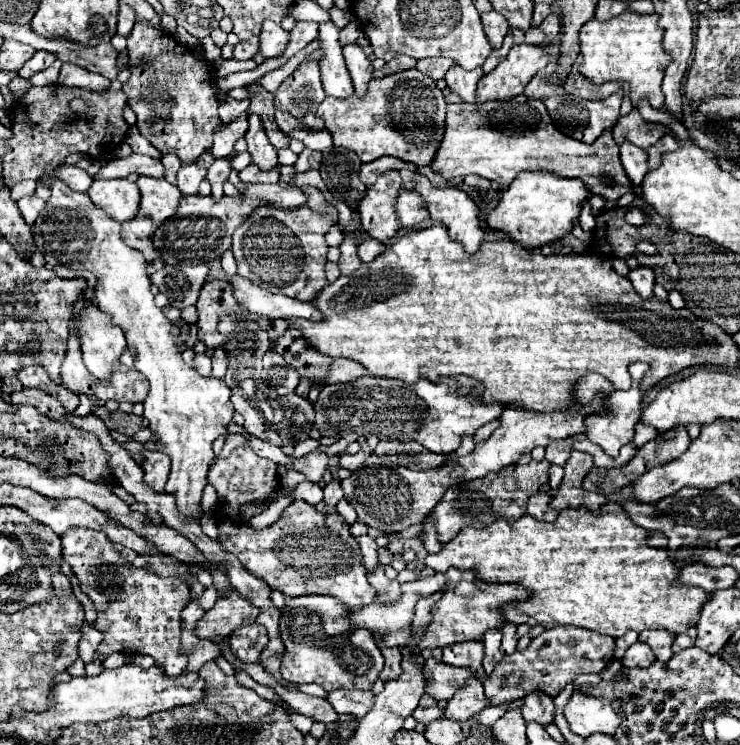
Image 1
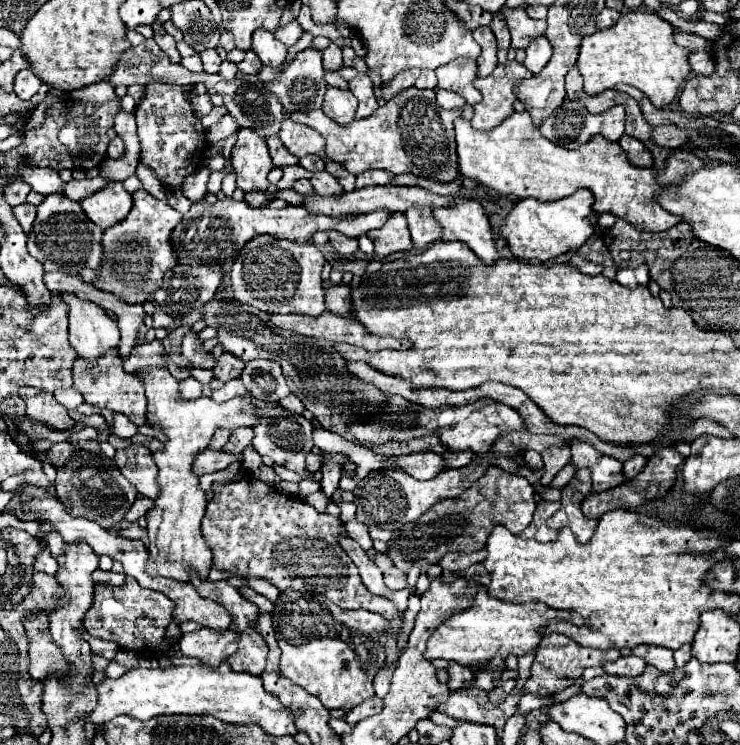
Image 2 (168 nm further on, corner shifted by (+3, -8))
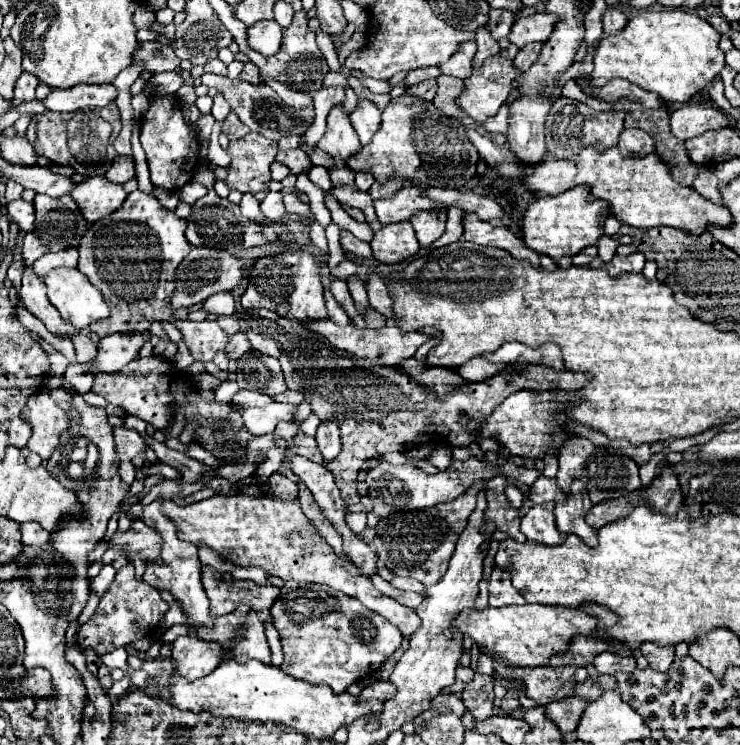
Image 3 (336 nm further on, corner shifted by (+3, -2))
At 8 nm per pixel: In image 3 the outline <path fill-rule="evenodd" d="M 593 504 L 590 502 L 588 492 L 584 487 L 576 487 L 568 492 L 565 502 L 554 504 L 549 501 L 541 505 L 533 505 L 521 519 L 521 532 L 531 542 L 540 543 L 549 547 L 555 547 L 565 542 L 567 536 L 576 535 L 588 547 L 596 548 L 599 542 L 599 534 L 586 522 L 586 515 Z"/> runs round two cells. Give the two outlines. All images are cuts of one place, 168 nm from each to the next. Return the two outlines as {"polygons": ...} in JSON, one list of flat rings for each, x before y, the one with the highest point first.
{"polygons":[[[584,487,568,492,565,502,555,504,554,515,557,529,566,536,576,535,588,547,596,548,599,534,586,522,586,515,593,504]],[[552,501,533,505,521,519,521,532,531,542,555,547,565,542,567,536,557,529,555,504]]]}

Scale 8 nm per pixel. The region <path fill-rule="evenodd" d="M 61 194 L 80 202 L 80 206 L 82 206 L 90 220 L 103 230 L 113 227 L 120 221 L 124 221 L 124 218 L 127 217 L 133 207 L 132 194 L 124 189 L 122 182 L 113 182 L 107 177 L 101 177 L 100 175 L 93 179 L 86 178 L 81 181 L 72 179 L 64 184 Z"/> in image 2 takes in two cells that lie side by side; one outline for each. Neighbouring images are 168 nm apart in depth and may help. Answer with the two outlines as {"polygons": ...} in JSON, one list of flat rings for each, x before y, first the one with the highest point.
{"polygons":[[[100,175,94,177,93,179,86,178,81,181,72,179,64,184,61,194,74,201,82,202,83,199,90,197,90,195,95,195,97,191,106,187,109,183,113,183,113,181,107,177,101,177]],[[122,182,106,185,95,195,80,202,86,215,103,230,124,221,133,207,132,194,124,189]]]}

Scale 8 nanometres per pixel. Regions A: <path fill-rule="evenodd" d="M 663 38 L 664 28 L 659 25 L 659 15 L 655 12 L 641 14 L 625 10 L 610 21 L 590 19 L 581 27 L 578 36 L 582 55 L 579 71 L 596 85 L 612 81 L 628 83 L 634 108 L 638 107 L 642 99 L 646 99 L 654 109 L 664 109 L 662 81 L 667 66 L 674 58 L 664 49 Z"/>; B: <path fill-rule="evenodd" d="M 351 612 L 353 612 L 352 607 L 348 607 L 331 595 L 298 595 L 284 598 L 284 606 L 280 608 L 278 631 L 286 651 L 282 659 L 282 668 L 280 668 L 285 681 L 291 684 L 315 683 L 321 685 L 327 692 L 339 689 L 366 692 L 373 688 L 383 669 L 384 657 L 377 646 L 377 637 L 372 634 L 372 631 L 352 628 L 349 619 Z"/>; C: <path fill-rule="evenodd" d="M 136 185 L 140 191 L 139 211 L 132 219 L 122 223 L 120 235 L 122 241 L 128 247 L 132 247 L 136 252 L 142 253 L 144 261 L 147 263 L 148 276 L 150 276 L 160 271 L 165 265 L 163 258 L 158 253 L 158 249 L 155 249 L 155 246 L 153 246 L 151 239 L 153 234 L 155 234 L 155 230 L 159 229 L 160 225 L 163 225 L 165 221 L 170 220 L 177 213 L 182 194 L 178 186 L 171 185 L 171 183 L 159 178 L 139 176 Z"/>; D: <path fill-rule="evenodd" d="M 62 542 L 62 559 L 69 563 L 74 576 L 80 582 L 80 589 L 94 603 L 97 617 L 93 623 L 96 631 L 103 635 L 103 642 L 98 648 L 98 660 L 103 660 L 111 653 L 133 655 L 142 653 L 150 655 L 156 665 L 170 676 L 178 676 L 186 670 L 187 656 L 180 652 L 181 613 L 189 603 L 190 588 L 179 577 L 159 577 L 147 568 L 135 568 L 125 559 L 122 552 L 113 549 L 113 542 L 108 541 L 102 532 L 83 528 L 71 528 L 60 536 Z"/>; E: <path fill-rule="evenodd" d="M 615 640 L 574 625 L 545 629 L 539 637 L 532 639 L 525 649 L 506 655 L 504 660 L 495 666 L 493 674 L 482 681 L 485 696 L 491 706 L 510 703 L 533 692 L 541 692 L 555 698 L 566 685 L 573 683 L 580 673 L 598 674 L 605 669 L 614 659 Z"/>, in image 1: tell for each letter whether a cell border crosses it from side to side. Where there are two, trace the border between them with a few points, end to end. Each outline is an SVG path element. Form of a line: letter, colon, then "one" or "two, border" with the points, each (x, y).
A: one
B: one
C: one
D: one
E: one

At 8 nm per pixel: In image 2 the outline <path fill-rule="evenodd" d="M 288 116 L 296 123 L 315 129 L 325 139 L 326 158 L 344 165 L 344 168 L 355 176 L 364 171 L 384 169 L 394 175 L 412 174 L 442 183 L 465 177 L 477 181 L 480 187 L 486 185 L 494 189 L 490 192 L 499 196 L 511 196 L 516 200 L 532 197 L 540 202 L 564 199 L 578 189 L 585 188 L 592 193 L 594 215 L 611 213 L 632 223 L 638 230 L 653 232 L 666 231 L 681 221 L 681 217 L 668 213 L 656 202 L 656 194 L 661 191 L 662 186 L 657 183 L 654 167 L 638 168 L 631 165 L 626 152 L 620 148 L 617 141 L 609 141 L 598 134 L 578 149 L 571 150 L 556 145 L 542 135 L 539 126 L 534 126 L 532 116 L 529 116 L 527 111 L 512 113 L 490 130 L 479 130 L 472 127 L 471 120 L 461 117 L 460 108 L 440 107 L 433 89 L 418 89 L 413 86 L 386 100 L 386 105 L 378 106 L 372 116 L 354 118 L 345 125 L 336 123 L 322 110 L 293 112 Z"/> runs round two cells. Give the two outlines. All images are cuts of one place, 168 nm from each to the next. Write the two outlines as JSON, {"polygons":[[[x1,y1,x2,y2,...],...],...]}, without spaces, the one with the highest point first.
{"polygons":[[[403,89,386,100,386,105,378,106,372,116,354,118,345,125,336,123,322,110,293,112,288,116,315,129,325,139,326,158,344,165,352,175,384,169,394,175,412,174,433,182,448,183,459,178,453,123,462,111,440,107,433,89]],[[527,111,512,113,496,127,490,130,479,130,472,127,471,120,457,117,453,123,456,154,458,159,459,178,477,181,479,186,490,187,490,192,499,196,511,196,516,200,532,197,541,201,556,201,572,195,580,188,588,189,593,196,594,215,611,213,616,217,632,223,638,230,660,232,666,231,681,221,681,217,674,216,656,202,656,194,662,186,657,183,655,168,638,168,628,161,626,152,620,148,617,141,609,141,606,137,595,135,588,143,578,149,566,149,552,143,542,135,539,126,534,126,532,116]]]}

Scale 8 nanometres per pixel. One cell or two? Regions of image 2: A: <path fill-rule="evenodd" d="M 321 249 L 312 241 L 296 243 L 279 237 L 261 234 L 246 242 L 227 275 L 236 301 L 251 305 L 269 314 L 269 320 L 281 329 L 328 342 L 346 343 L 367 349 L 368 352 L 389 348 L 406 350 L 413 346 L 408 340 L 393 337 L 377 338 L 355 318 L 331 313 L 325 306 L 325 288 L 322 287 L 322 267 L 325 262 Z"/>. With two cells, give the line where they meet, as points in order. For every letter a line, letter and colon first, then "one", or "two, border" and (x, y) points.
A: two, border (326, 310), (318, 315), (296, 312), (268, 313)

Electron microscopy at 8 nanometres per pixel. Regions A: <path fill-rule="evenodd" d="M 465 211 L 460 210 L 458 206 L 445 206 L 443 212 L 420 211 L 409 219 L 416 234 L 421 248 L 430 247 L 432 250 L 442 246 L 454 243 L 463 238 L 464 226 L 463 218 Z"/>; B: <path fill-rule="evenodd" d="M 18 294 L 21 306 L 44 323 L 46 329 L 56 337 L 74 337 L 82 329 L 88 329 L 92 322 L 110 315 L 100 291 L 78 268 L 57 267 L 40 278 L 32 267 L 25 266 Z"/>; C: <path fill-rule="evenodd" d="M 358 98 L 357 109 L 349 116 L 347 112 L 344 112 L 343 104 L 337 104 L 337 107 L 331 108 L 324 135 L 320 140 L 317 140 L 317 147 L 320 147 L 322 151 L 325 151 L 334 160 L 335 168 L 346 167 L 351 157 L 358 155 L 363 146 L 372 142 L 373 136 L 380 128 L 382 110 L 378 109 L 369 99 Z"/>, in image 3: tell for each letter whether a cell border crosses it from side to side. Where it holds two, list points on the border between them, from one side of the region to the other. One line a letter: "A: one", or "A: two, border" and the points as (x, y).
A: two, border (445, 210), (446, 220), (443, 233), (431, 247)
B: two, border (41, 278), (48, 301), (65, 321), (81, 329)
C: two, border (349, 116), (351, 126), (362, 146)

